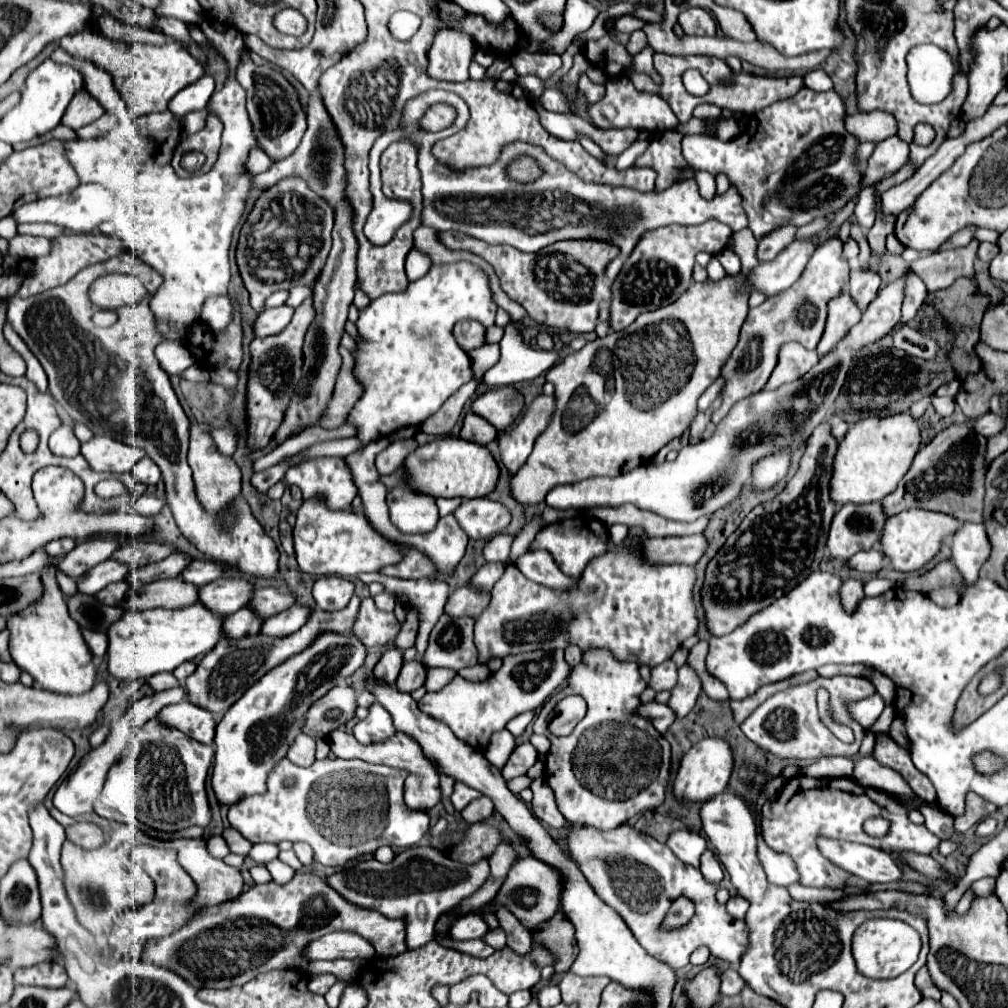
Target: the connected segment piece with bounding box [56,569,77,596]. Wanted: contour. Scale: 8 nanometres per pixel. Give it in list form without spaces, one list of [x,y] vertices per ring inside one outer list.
[[[57,569],[56,571],[56,579],[58,582],[58,585],[61,589],[61,591],[66,595],[74,595],[77,591],[77,586],[74,580],[71,580],[69,576],[67,576],[65,573],[59,571]]]

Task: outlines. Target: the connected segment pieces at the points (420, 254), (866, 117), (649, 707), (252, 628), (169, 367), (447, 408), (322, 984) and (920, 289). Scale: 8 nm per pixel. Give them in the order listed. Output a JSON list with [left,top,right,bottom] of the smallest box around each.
[[406,247,432,281],[846,111,898,141],[642,701,676,733],[224,607,264,639],[156,341,194,375],[420,379,480,435],[310,975,336,995],[900,275,926,325]]

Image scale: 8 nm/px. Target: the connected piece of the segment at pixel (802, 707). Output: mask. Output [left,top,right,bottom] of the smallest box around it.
[740,677,864,759]

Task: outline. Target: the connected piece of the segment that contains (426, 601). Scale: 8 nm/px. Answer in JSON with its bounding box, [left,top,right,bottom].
[358,573,448,659]

